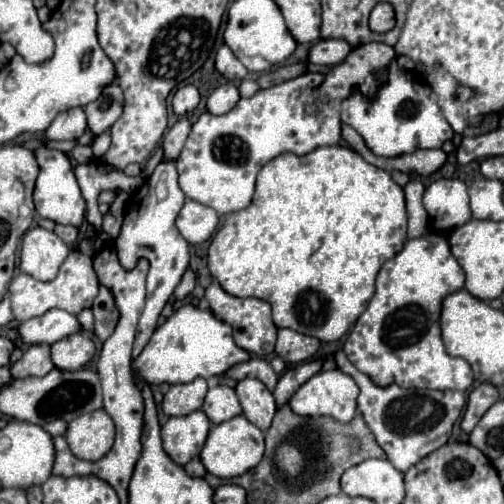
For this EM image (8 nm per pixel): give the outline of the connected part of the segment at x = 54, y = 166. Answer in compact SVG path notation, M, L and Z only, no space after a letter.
M37 148L35 158L39 164L39 176L33 190L33 202L35 210L41 218L49 218L57 224L71 224L81 226L85 216L85 200L81 196L79 184L75 180L75 172L71 166L71 158L61 150L49 150L49 148Z

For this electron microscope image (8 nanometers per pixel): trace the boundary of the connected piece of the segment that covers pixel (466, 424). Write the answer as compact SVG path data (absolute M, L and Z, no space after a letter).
M483 382L483 384L475 386L473 392L469 394L469 400L467 400L467 410L461 420L461 430L465 434L469 434L477 426L479 418L497 402L497 398L499 398L499 394L493 384Z

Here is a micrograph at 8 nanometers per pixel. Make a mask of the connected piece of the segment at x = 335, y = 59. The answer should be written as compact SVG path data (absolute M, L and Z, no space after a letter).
M319 40L309 48L307 60L311 64L335 66L349 54L349 50L351 46L345 40Z

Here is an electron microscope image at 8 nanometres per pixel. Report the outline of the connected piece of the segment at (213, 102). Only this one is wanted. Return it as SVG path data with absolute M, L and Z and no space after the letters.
M223 84L215 88L207 100L207 110L211 114L227 114L239 100L239 90L233 84Z

